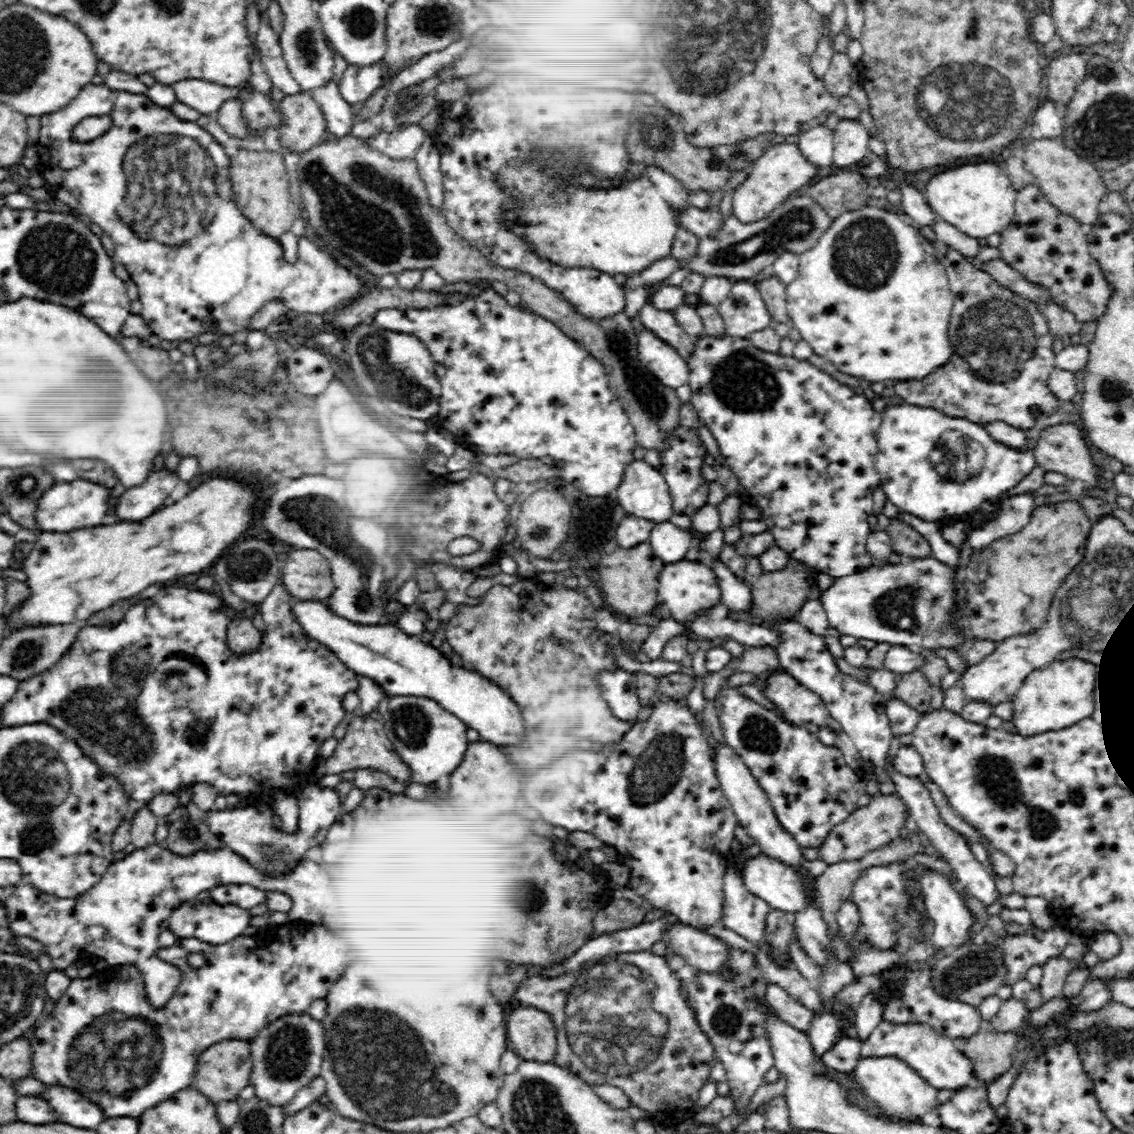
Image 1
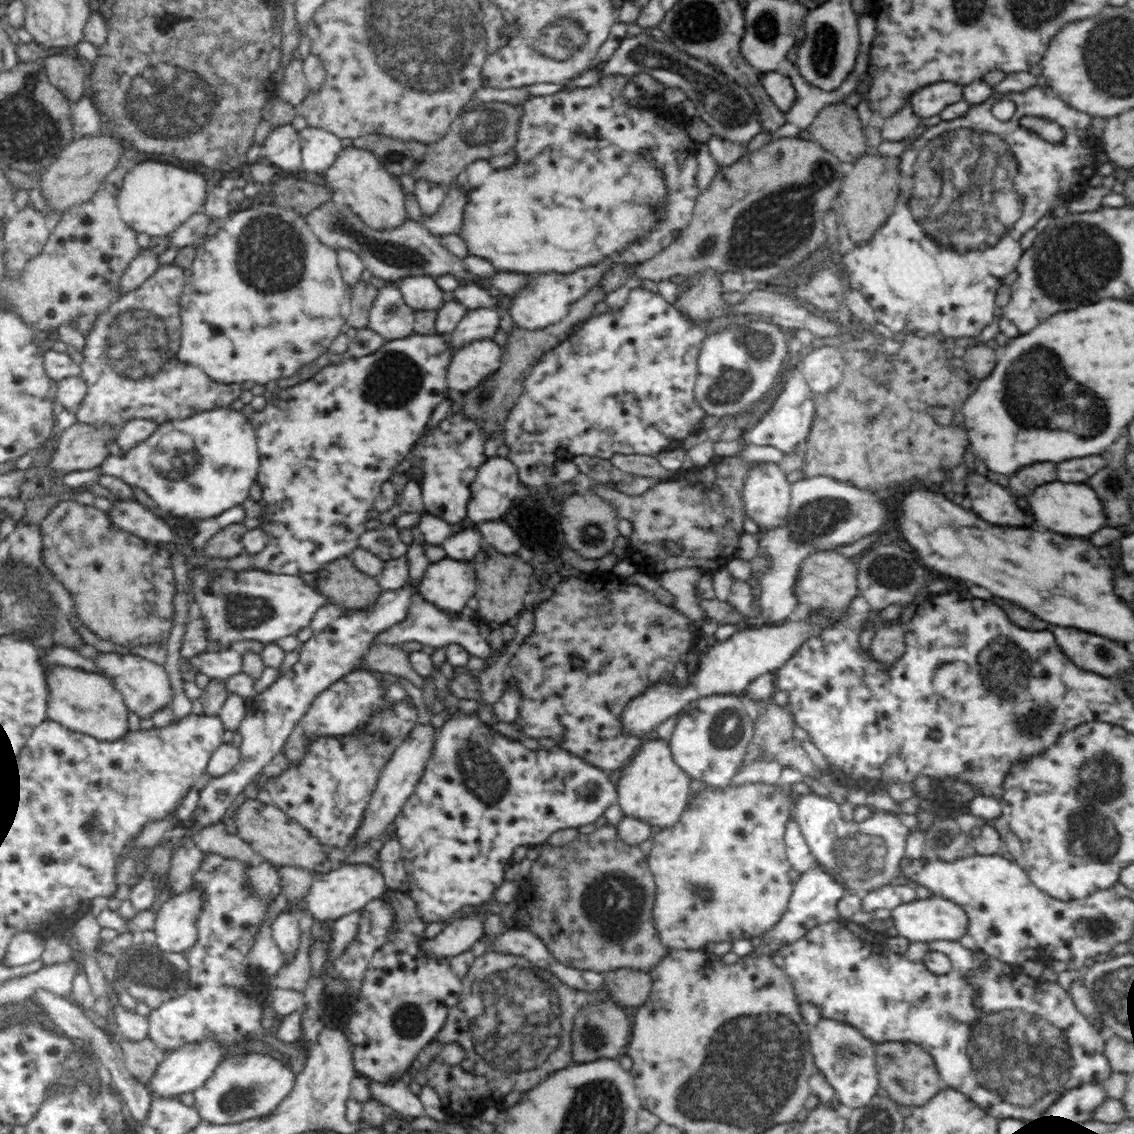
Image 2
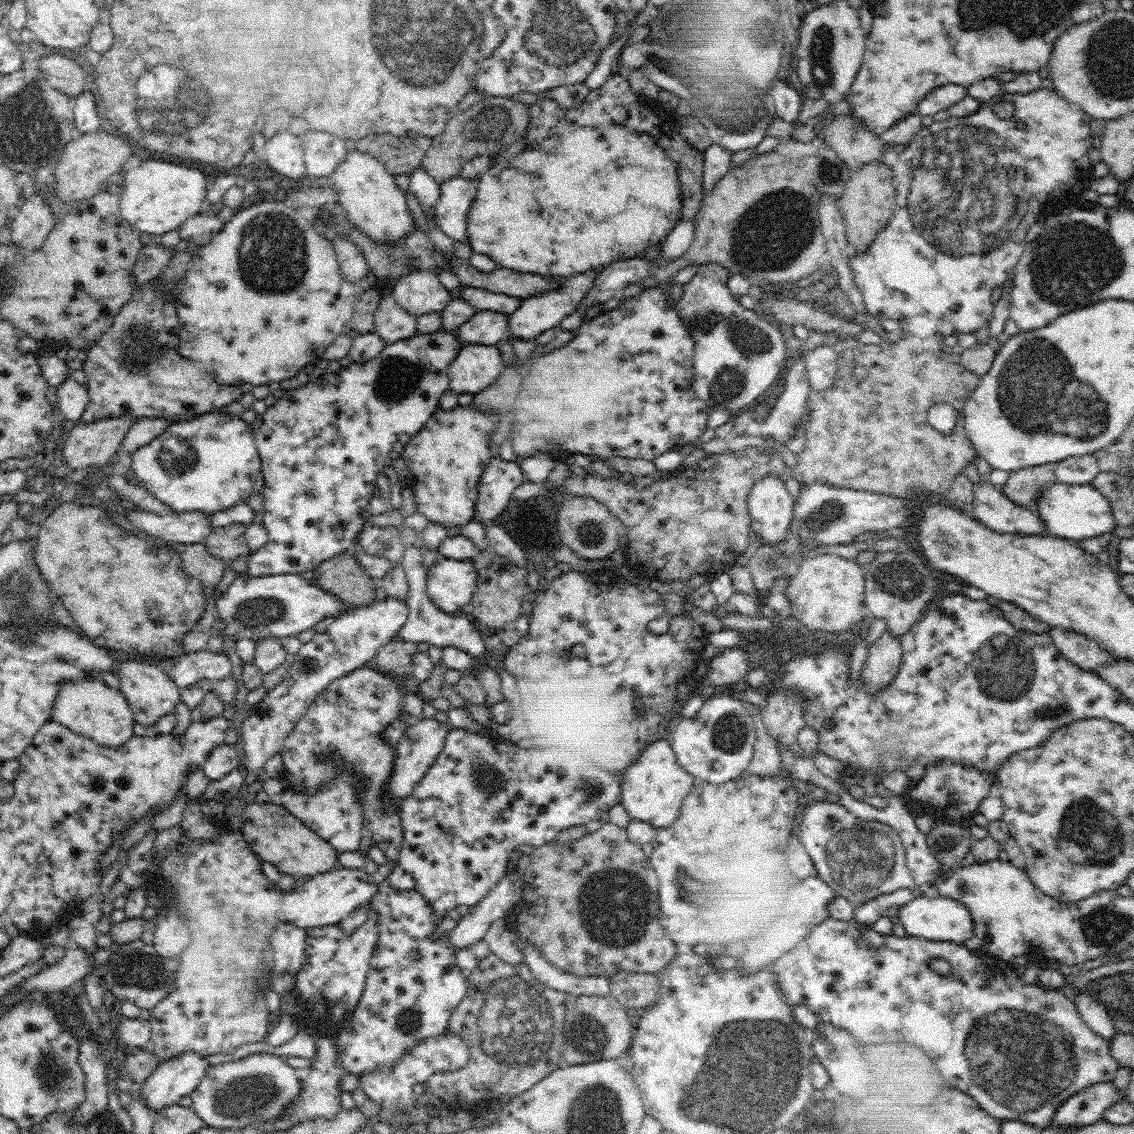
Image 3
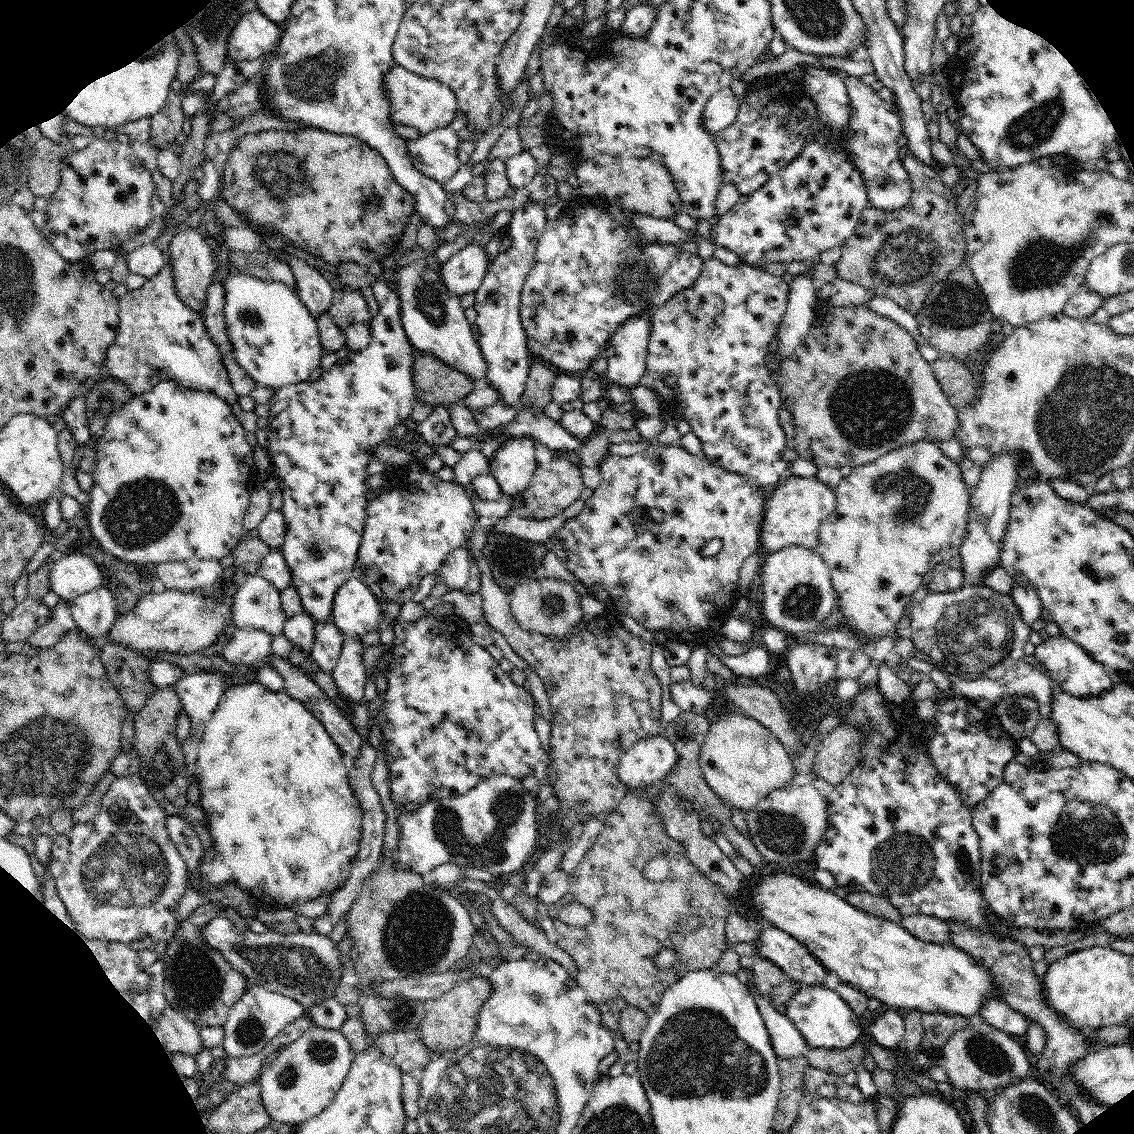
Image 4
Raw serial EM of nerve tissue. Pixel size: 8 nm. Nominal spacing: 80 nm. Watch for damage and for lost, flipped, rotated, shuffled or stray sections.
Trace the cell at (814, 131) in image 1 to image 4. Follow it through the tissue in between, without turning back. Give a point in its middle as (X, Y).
(94, 612)

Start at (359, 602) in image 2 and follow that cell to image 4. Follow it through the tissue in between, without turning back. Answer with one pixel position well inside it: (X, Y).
(436, 385)

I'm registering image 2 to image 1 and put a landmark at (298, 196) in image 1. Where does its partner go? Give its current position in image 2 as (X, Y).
(835, 196)

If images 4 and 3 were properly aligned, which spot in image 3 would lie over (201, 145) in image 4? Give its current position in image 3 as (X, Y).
(11, 517)

